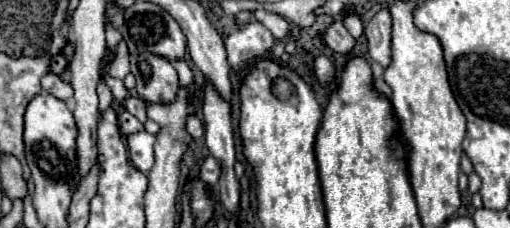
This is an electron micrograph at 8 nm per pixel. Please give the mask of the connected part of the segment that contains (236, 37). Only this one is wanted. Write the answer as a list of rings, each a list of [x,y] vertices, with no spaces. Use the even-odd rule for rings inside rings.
[[[252,20],[240,26],[232,36],[228,36],[226,40],[228,62],[232,64],[234,70],[242,70],[256,58],[264,56],[264,52],[272,46],[274,46],[272,32],[258,20]]]

